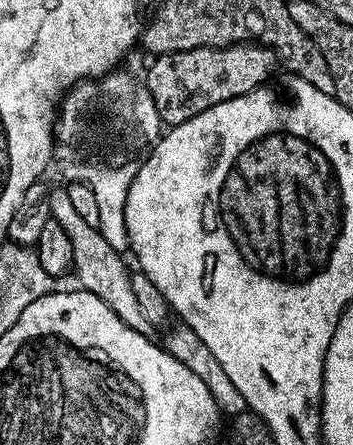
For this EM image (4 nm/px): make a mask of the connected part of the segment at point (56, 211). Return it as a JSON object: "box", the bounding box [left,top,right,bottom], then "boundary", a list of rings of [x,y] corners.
{"box":[48,188,156,336],"boundary":[[[65,188],[59,190],[51,189],[48,194],[50,203],[50,217],[59,222],[64,232],[68,234],[68,239],[72,242],[72,260],[74,261],[72,274],[78,277],[77,285],[83,290],[92,292],[92,296],[100,296],[128,328],[147,336],[155,333],[156,327],[144,320],[143,313],[140,312],[139,301],[132,290],[130,283],[131,271],[126,271],[126,262],[123,255],[104,236],[99,232],[96,226],[88,224],[76,213],[72,200],[68,200],[68,192]]]}

